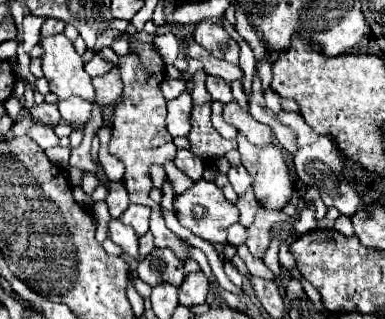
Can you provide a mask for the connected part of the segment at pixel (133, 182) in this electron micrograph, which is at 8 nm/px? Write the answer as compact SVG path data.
M134 24L128 26L130 36L130 52L126 56L120 56L120 74L124 82L124 92L120 104L114 108L112 118L112 138L110 138L110 154L124 162L124 186L128 190L130 202L144 204L152 208L150 214L150 232L154 234L154 244L158 248L172 248L178 258L188 258L184 252L184 242L166 228L164 216L160 210L160 204L152 202L148 192L152 190L152 178L150 178L150 166L166 162L174 162L176 158L176 146L172 142L170 132L166 130L166 100L162 96L162 82L166 78L166 64L162 60L162 54L154 42L142 42L136 38L138 30Z

